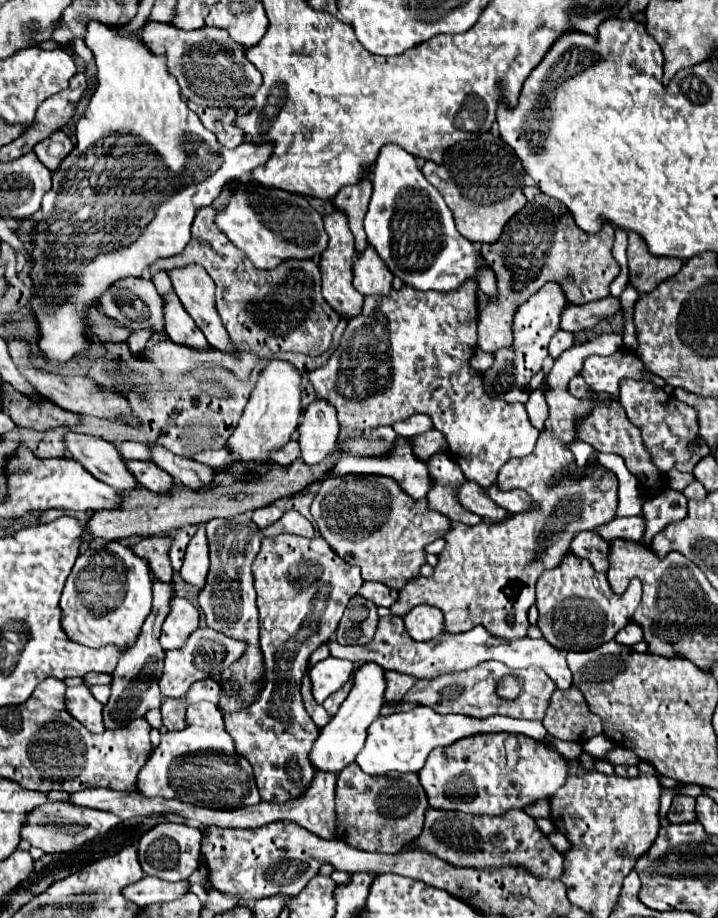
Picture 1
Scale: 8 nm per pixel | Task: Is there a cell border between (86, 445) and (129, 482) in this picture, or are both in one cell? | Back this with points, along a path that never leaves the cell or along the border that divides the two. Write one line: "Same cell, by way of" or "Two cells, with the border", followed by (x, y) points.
Same cell, by way of (108, 467)

